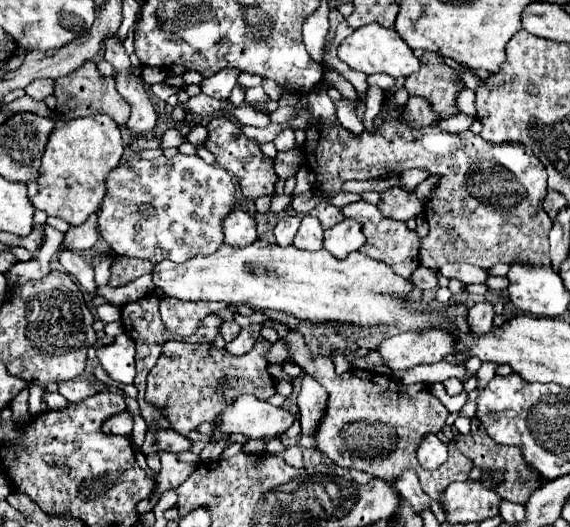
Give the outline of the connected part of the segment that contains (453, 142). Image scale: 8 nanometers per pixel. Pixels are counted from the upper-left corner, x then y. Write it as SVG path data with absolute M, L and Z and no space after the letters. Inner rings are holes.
M405 107L387 109L383 123L375 131L359 135L343 129L339 123L335 127L323 123L307 127L305 161L315 171L317 191L325 197L311 215L329 229L345 219L341 209L329 203L345 181L377 179L377 171L383 169L389 175L399 175L407 169L425 169L429 175L438 175L439 183L425 203L429 235L421 241L419 261L423 267L437 271L449 261L465 261L481 269L515 261L549 265L547 235L551 219L543 211L547 171L531 147L519 143L491 145L469 129L463 133L447 133L439 125L413 129L403 121L403 111Z

